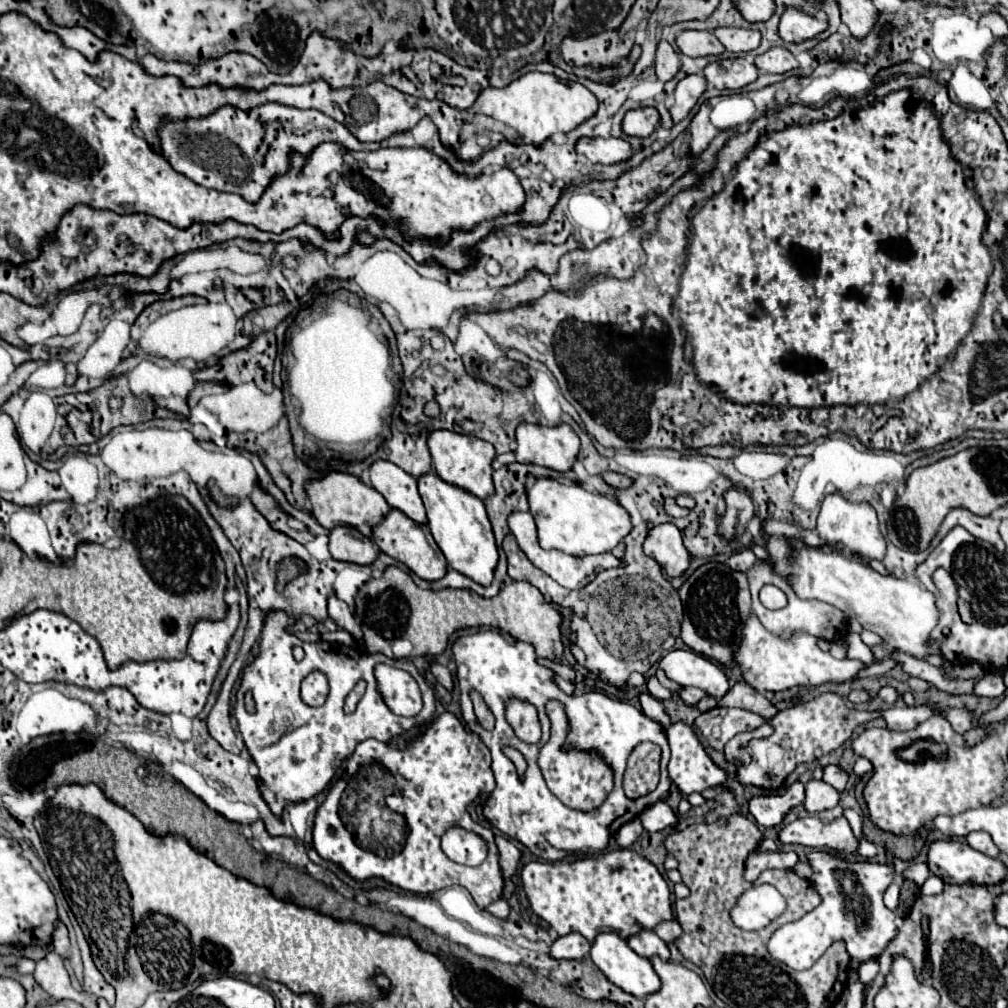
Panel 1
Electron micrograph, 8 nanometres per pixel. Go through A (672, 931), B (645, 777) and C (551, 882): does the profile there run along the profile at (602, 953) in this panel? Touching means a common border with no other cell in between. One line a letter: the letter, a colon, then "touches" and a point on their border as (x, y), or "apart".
A: apart
B: apart
C: touches (610, 931)

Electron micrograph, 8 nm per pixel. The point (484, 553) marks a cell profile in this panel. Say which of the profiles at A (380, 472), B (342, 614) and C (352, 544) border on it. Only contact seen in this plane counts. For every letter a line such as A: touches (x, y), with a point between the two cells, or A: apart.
A: touches (422, 502)
B: apart
C: apart

